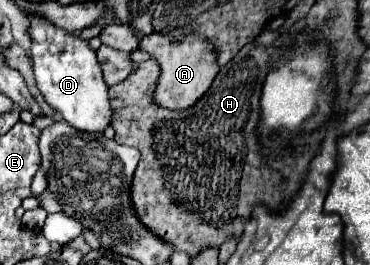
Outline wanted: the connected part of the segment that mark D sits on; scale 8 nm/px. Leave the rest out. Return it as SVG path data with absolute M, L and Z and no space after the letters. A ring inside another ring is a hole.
M29 16L31 28L29 36L33 40L31 58L37 88L45 96L47 104L55 108L67 124L83 132L103 132L113 118L109 86L105 86L101 66L95 52L87 46L85 40L73 36L61 28L55 28L41 16Z

